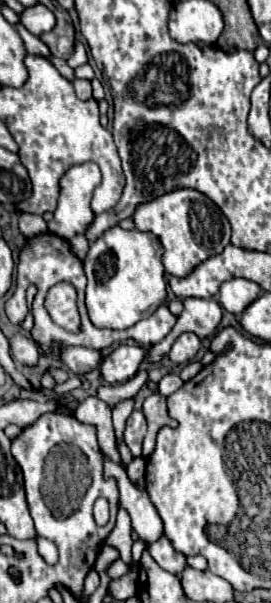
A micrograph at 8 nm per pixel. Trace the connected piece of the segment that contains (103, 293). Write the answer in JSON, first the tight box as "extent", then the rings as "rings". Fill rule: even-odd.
{"extent":[83,226,167,330],"rings":[[[113,226],[91,244],[87,258],[83,260],[87,276],[85,306],[97,328],[127,330],[165,304],[167,282],[163,278],[161,254],[163,246],[153,234],[123,230],[119,226]]]}

